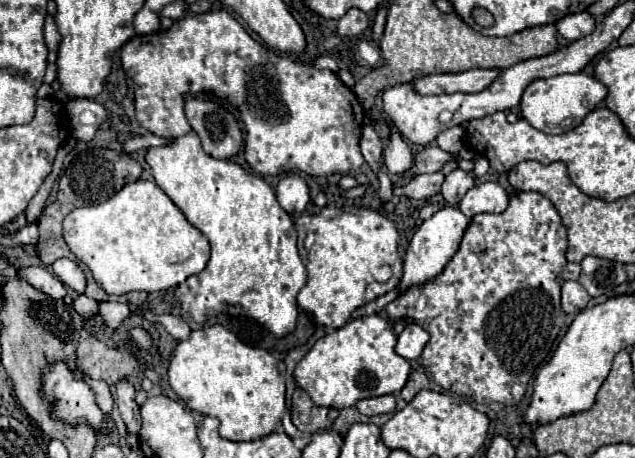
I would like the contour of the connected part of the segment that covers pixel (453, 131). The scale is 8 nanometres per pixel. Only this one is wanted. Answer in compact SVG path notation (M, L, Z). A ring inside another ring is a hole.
M449 127L445 129L435 141L443 151L449 153L457 153L463 147L463 137L465 137L465 129L463 127Z

